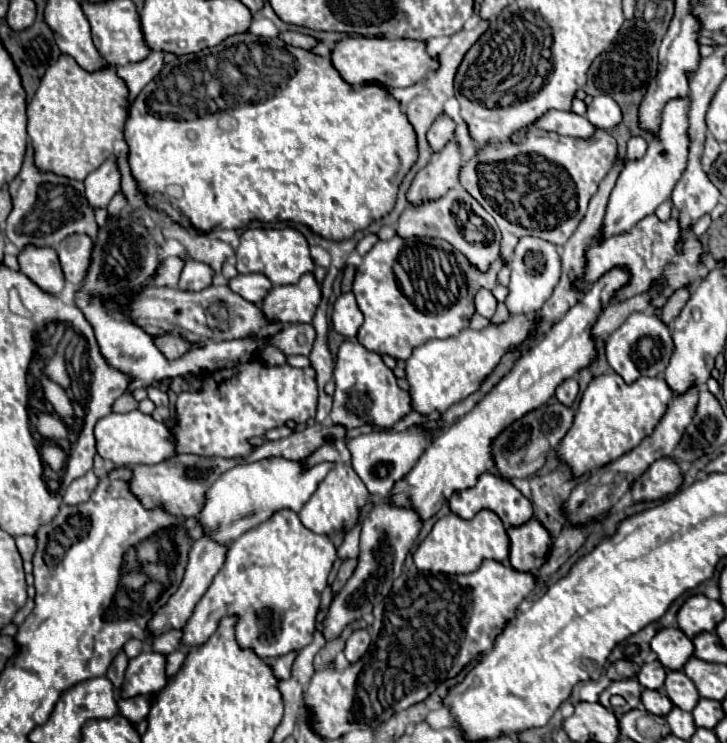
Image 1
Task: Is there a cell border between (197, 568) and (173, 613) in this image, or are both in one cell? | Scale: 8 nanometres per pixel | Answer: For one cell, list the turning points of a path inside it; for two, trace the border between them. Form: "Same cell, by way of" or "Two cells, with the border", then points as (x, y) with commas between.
Same cell, by way of (189, 594)

